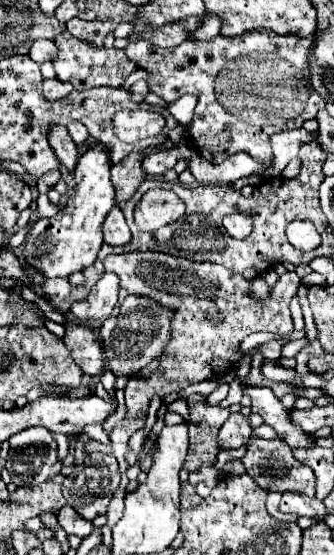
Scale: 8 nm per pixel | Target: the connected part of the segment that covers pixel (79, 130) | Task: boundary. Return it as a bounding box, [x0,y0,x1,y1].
[68,121,88,145]

